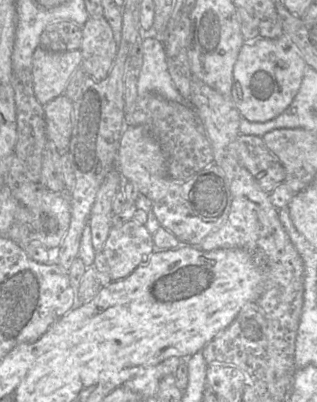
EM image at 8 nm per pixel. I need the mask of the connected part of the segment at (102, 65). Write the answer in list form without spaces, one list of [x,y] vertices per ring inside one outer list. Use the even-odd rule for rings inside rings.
[[[89,17],[82,27],[81,67],[96,81],[105,79],[117,55],[118,45],[106,19]]]

